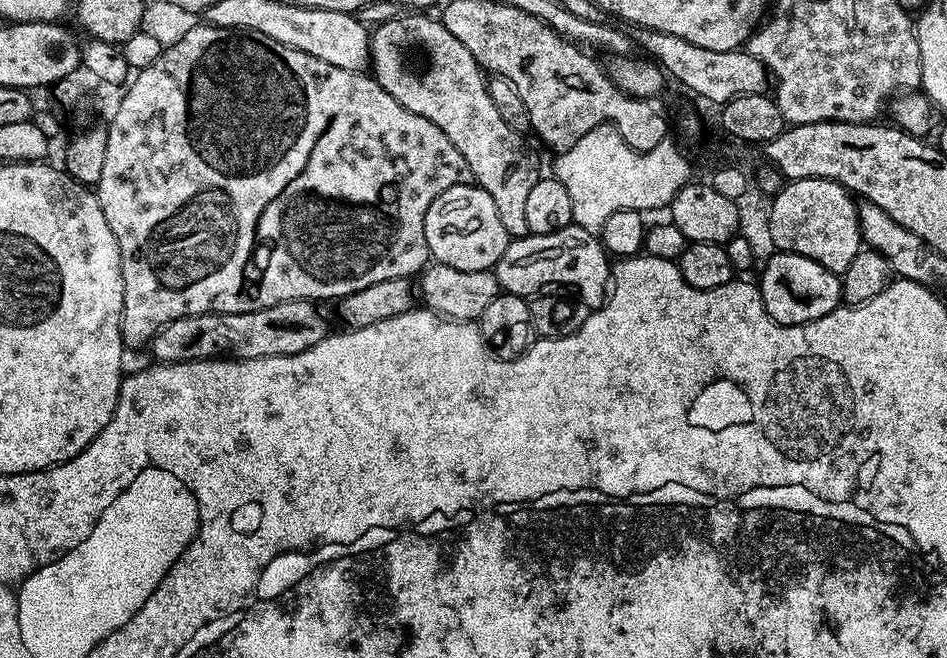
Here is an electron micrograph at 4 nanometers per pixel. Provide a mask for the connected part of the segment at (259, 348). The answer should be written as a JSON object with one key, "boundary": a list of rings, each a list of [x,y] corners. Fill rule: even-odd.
{"boundary":[[[291,300],[249,312],[207,312],[178,318],[150,341],[153,361],[177,364],[187,360],[211,360],[221,353],[242,360],[274,358],[310,350],[329,335],[328,320],[311,300]],[[220,348],[224,352],[220,352]]]}

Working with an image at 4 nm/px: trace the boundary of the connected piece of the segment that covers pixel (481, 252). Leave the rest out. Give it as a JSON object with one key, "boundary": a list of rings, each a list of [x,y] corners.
{"boundary":[[[475,183],[450,186],[450,190],[438,194],[438,198],[430,202],[430,210],[426,210],[424,229],[431,259],[437,264],[454,266],[454,270],[495,269],[510,239],[506,226],[498,219],[490,194]]]}

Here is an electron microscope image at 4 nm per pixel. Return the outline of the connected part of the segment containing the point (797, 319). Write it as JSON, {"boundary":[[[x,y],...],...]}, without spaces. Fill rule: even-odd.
{"boundary":[[[777,250],[763,261],[762,268],[764,273],[758,279],[760,297],[776,324],[814,322],[841,307],[840,276],[810,258]]]}

